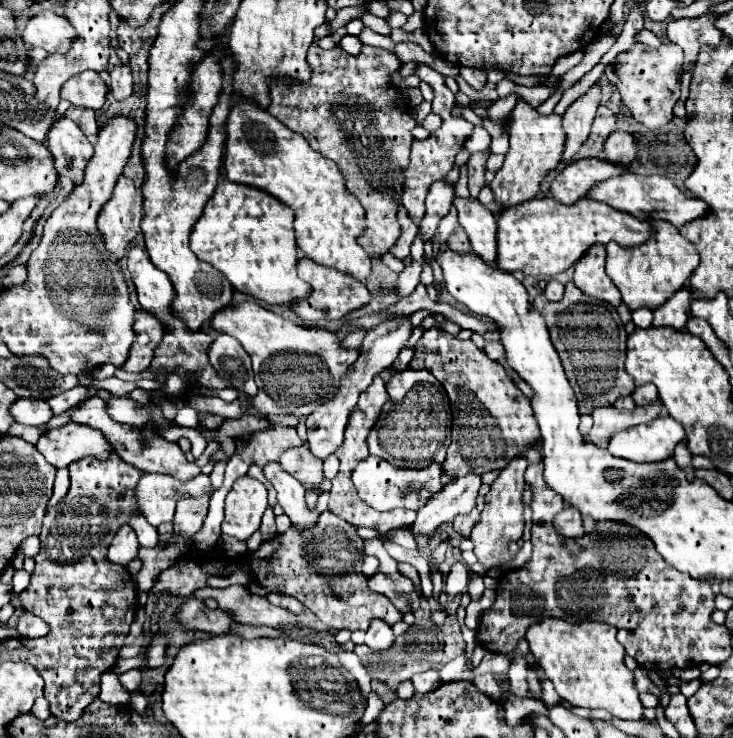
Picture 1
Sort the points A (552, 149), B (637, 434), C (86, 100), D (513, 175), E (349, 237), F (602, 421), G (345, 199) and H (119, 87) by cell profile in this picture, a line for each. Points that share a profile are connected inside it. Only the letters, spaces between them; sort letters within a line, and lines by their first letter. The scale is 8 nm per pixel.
A D
B
C
E G
F
H

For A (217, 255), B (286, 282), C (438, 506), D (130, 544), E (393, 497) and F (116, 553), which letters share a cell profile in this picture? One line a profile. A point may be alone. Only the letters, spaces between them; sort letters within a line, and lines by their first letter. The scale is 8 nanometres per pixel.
A B
C
D F
E

